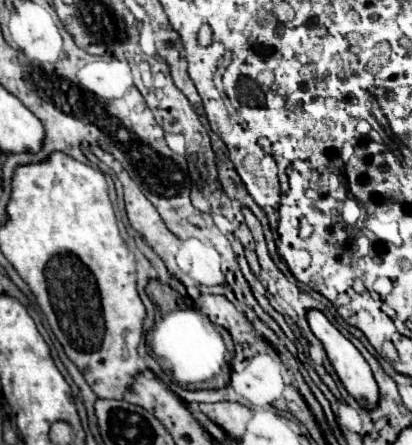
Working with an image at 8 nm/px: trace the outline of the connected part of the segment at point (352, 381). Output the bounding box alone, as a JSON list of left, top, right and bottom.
[306,309,378,409]

